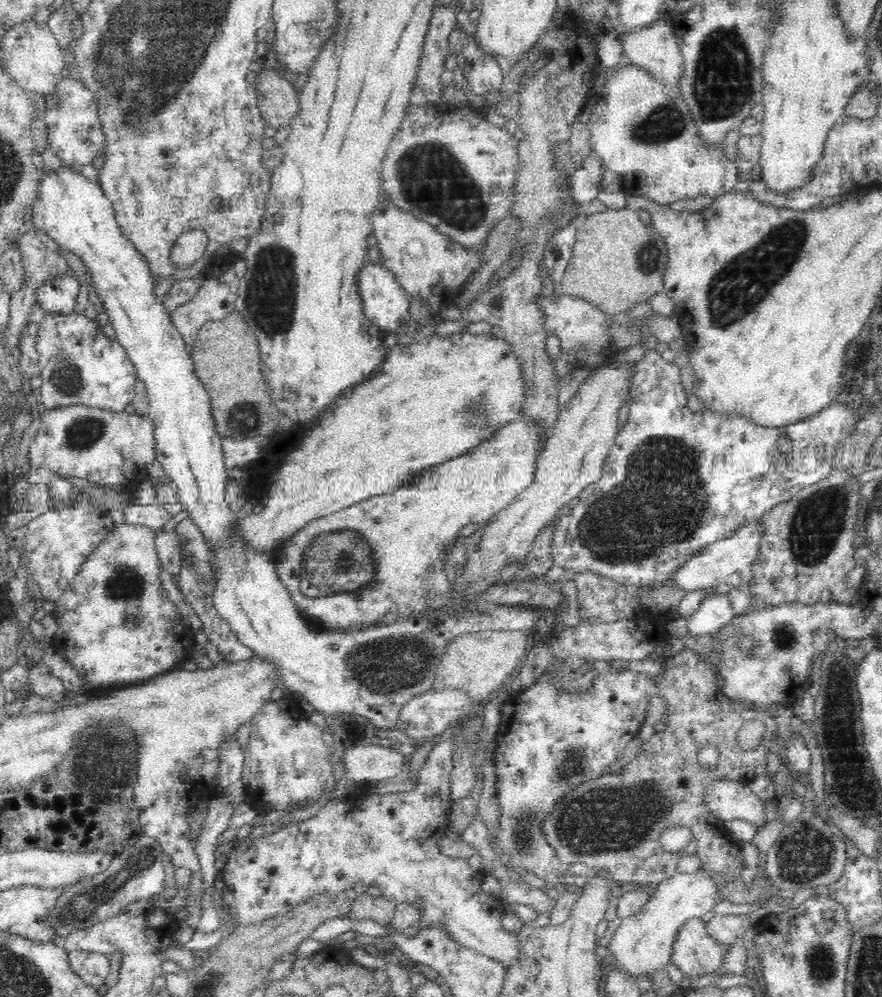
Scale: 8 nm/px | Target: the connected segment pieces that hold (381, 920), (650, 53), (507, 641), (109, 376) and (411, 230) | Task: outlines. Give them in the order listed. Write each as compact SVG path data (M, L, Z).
M364 893L358 896L346 918L353 921L370 918L370 920L376 920L381 926L390 927L395 918L396 908L397 904L388 901L383 895L374 897Z
M658 20L650 24L648 28L634 30L631 34L620 34L622 43L624 43L624 56L630 64L641 66L658 83L680 86L685 76L684 55L680 51L679 42L676 41L675 30L671 21Z
M486 630L486 632L466 634L456 638L444 654L444 660L440 664L440 670L436 674L432 688L436 690L465 689L473 700L484 703L517 674L518 668L529 652L532 640L533 632L525 630Z
M45 313L35 347L43 380L35 398L46 409L82 404L121 412L132 402L138 382L135 366L118 337L108 337L101 329L101 319L91 319L84 313Z
M384 190L380 192L379 203L374 209L372 234L376 238L380 250L379 264L382 264L395 275L400 285L408 291L410 300L414 297L429 299L430 296L442 296L445 288L452 288L452 302L459 295L465 280L477 270L482 252L472 252L454 242L450 237L440 234L432 225L413 217L413 214L402 210L391 202L390 196Z

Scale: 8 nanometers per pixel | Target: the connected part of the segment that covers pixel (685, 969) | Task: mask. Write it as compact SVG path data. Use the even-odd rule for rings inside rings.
M690 918L677 931L671 962L690 978L720 970L728 950L722 950L706 931L703 918Z

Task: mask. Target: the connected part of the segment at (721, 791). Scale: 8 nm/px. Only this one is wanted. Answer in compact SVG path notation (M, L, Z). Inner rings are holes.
M714 780L703 790L703 800L713 816L725 821L752 823L764 826L768 820L768 808L749 785L732 780Z

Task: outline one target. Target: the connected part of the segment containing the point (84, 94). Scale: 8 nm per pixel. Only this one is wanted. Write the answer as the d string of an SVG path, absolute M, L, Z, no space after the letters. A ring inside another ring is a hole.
M79 76L63 77L52 96L45 96L45 113L46 118L43 119L47 125L48 146L63 165L79 169L92 164L96 158L105 156L106 133L100 119L98 101Z

